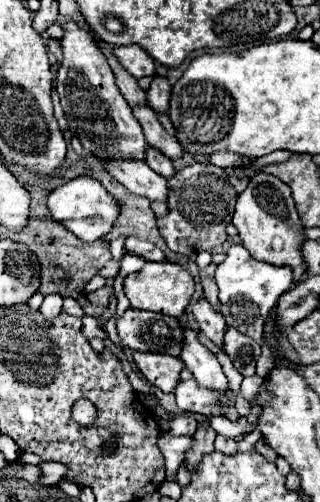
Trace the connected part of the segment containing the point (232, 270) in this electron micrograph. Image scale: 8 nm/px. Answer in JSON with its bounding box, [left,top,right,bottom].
[215,244,293,342]

